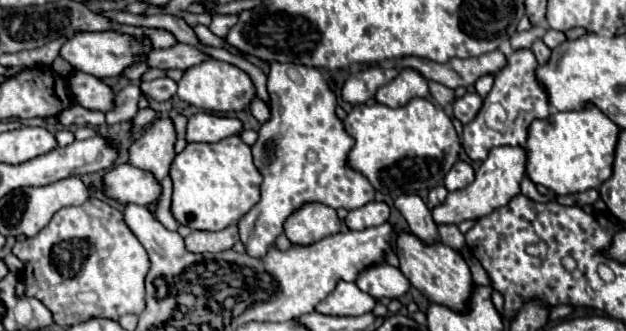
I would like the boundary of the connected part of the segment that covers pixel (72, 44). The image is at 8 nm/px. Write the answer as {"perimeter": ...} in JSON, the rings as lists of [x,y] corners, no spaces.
{"perimeter":[[[82,31],[62,45],[60,57],[66,59],[76,71],[94,75],[98,79],[106,79],[106,77],[120,77],[128,67],[146,61],[152,49],[154,47],[152,43],[148,43],[148,39],[128,39],[128,35],[120,35],[118,31],[100,31],[100,33]]]}

